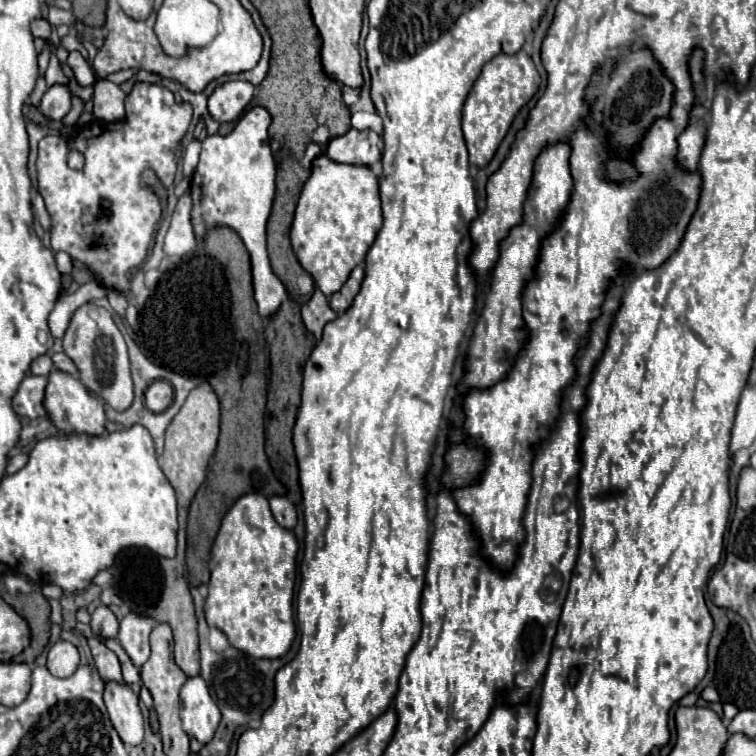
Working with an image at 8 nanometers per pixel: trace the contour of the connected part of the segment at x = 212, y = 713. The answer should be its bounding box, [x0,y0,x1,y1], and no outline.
[180,676,220,744]

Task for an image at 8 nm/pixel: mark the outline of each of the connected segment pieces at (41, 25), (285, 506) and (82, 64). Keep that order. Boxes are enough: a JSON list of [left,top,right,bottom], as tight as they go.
[[30,18,52,40],[270,496,296,530],[68,52,96,86]]

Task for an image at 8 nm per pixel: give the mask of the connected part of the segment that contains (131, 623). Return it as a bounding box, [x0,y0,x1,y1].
[118,614,154,668]

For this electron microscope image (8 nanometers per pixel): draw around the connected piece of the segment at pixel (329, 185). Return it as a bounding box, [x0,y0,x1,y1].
[290,154,382,296]

